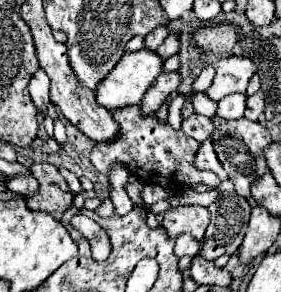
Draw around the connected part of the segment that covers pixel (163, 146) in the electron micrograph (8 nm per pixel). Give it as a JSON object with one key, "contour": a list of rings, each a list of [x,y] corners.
{"contour":[[[131,105],[127,109],[111,109],[111,115],[119,125],[119,137],[115,137],[115,141],[95,143],[95,149],[91,151],[91,163],[99,173],[109,175],[113,165],[125,165],[129,173],[139,177],[141,181],[159,183],[171,191],[177,191],[183,185],[197,185],[197,183],[203,183],[211,189],[219,187],[221,179],[215,177],[215,173],[195,169],[193,161],[201,145],[199,141],[187,137],[183,131],[173,129],[167,121],[161,123],[157,115],[143,115],[139,105]]]}

